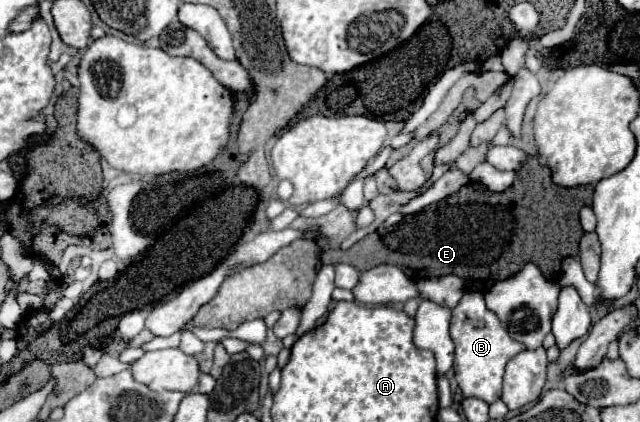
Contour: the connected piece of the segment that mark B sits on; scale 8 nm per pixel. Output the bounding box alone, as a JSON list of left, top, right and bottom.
[449,293,525,403]

